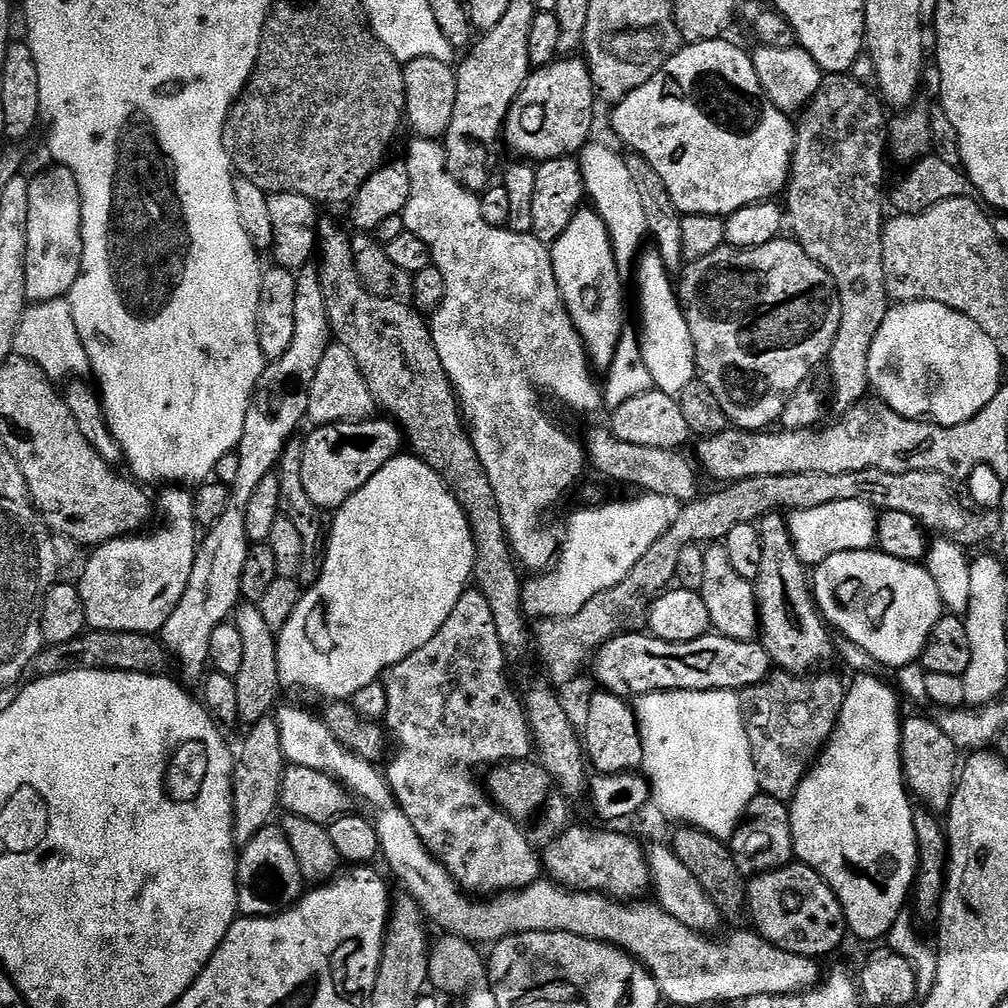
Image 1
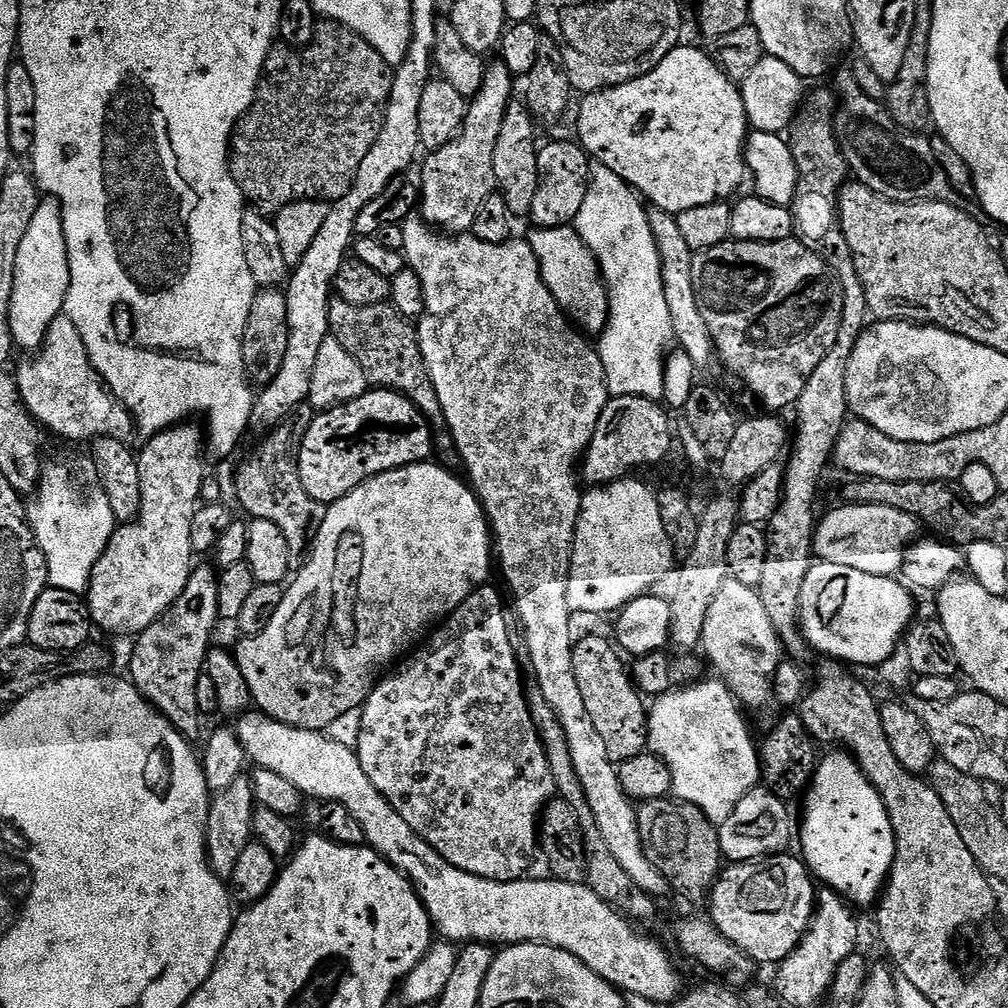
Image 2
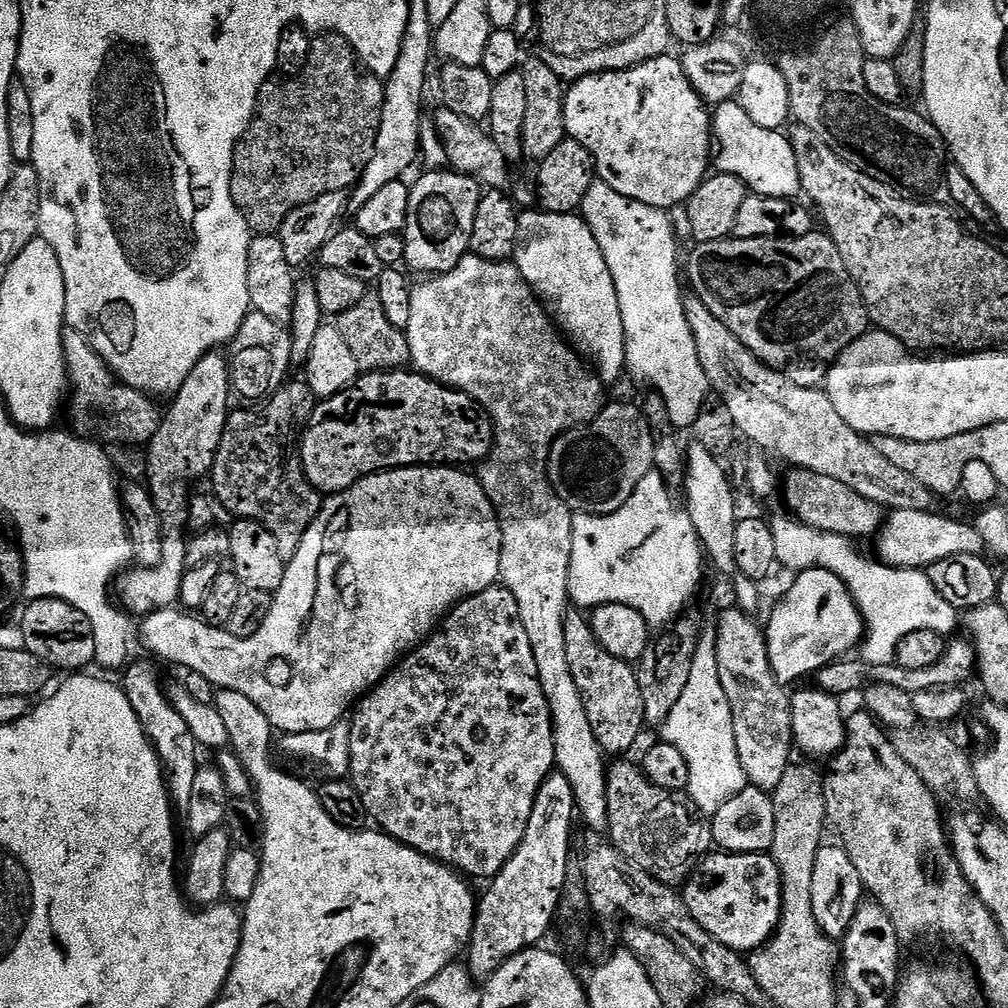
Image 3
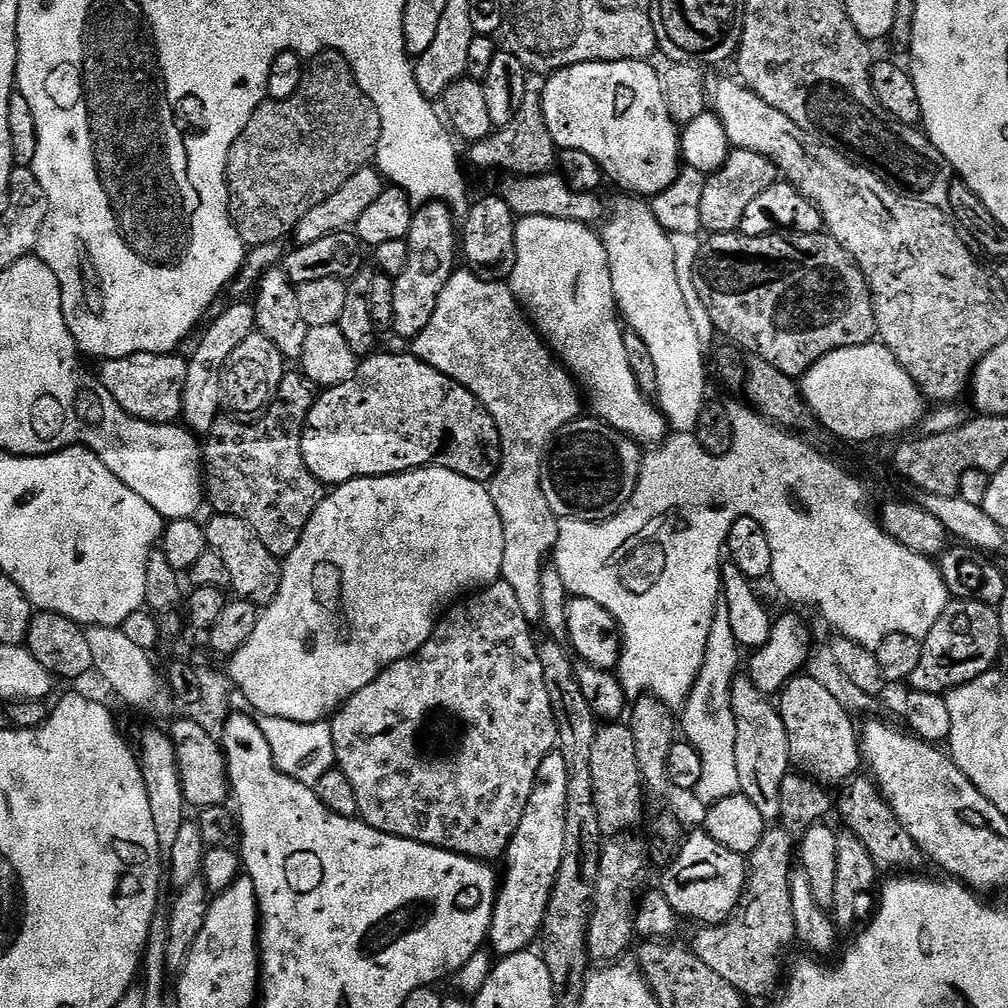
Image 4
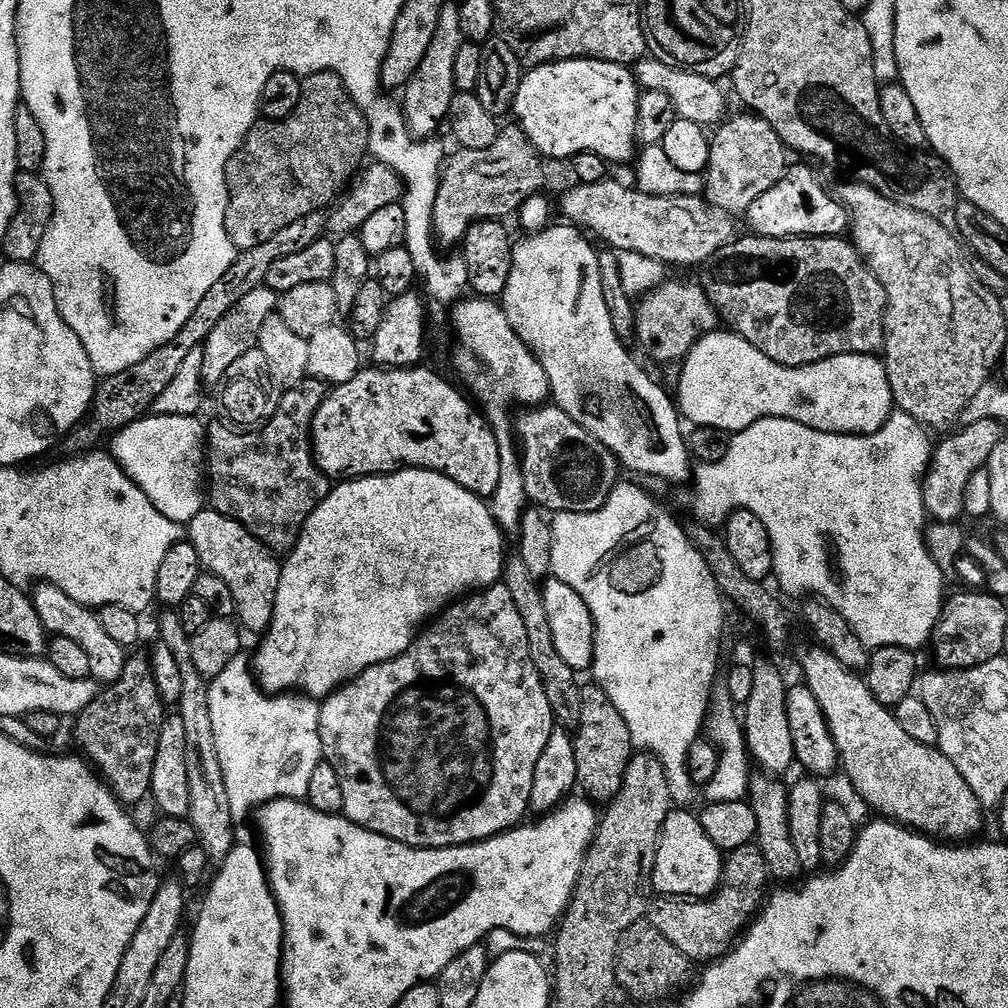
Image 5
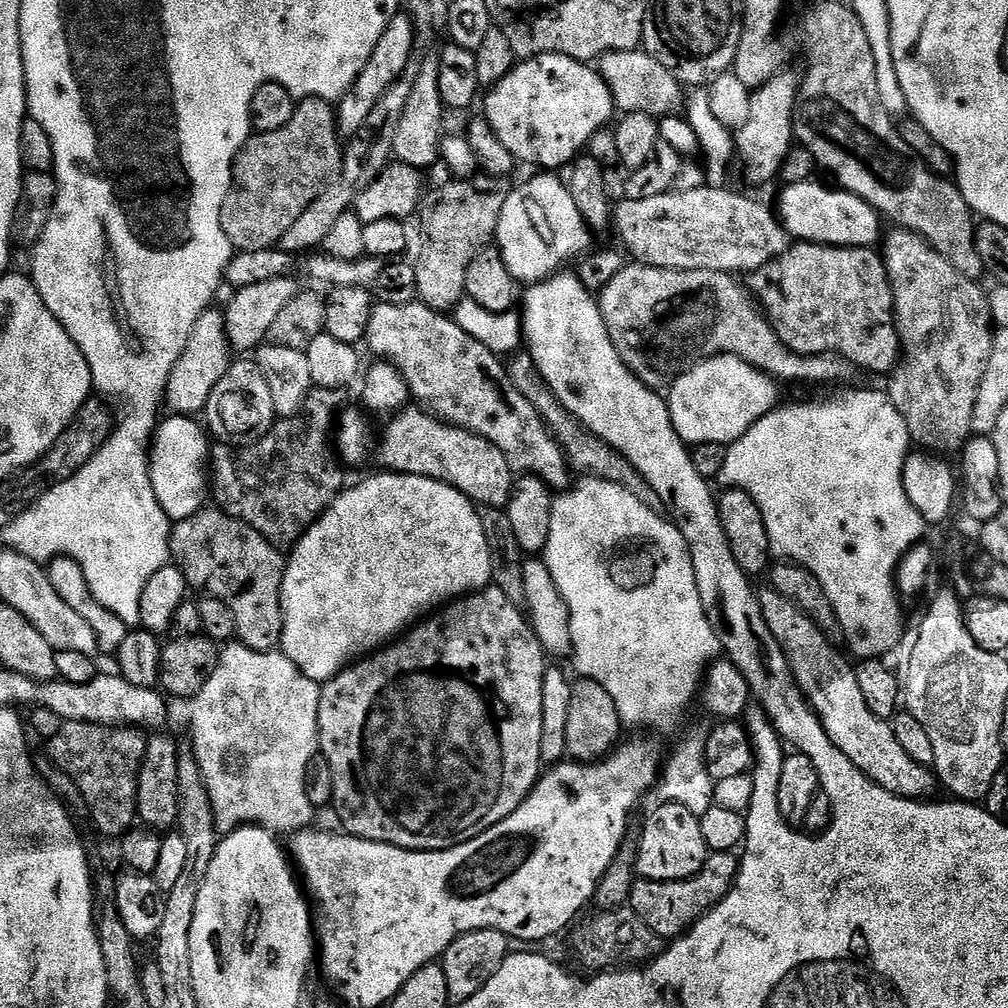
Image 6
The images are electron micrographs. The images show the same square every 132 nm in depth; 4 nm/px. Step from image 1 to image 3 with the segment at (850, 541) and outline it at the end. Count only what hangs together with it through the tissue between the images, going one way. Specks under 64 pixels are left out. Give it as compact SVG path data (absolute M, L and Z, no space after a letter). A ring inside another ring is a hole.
M934 510L930 512L891 511L877 535L876 542L878 542L878 553L876 554L880 562L893 568L926 570L934 562L953 557L954 554L984 556L986 552L982 534L977 530L975 523L963 524L960 520L938 514Z

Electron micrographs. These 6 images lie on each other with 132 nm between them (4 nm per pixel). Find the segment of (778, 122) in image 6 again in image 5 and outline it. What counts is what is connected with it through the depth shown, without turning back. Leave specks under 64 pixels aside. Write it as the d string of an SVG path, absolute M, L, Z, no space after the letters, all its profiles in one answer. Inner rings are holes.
M744 114L717 127L711 139L711 158L704 197L708 204L734 218L745 215L750 206L776 186L790 167L787 145L769 122L755 114Z

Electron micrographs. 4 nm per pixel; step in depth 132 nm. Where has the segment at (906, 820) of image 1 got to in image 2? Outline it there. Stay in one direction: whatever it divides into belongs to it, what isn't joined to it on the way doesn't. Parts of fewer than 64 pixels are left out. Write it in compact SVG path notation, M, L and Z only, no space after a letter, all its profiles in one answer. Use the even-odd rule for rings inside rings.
M832 750L828 757L821 759L814 769L814 775L810 781L810 787L807 789L806 797L808 796L808 809L804 812L804 825L799 825L798 828L798 844L804 847L802 851L802 859L808 865L808 871L812 873L813 877L821 885L829 886L833 891L839 892L842 896L846 897L853 905L859 904L872 904L877 903L878 897L883 893L892 871L892 864L896 861L896 834L895 828L892 825L892 818L884 805L884 799L880 797L880 792L876 789L875 785L868 779L868 775L860 768L859 763L855 756L849 754L844 750Z

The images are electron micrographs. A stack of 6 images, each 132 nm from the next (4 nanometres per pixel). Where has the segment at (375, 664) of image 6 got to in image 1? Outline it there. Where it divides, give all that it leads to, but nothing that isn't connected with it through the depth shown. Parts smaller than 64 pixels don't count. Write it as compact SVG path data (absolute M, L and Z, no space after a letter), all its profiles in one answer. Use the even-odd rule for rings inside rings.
M466 590L458 606L454 606L450 618L442 622L442 630L438 630L426 646L414 650L410 658L387 669L382 680L388 699L388 708L382 713L382 720L391 739L392 736L396 739L397 748L392 761L391 756L387 761L390 790L406 818L410 818L414 830L418 830L418 838L422 838L430 854L469 894L517 892L536 883L542 876L542 860L537 849L522 831L517 831L516 836L504 836L503 828L511 829L512 820L493 802L485 785L481 781L479 784L472 773L475 764L495 766L513 760L526 760L534 752L528 714L521 697L512 693L504 664L504 647L502 642L498 642L498 626L494 626L490 602L486 602L478 590Z

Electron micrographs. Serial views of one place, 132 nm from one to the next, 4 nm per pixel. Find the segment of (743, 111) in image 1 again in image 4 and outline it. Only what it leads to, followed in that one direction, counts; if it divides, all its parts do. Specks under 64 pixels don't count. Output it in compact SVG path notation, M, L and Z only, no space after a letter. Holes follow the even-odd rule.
M595 60L585 64L575 64L569 68L563 68L561 72L553 72L547 77L548 80L542 87L542 103L544 106L544 117L546 126L550 130L550 138L554 138L557 149L560 150L582 150L582 154L590 154L594 162L598 162L601 173L608 176L620 188L625 188L625 193L636 198L653 198L660 192L666 191L680 175L682 169L681 157L681 129L668 109L668 97L664 95L664 82L661 73L651 68L648 60Z

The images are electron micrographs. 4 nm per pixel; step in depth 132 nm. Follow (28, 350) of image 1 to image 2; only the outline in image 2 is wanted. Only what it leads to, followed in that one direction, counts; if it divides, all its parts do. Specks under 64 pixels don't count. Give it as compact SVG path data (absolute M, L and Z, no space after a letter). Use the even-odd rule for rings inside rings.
M62 314L54 318L44 343L35 354L29 356L32 357L22 361L14 375L20 397L38 424L64 440L91 442L100 438L114 438L131 441L132 432L137 431L132 413L108 389L90 362L86 342L82 342L78 326L74 326L68 316Z

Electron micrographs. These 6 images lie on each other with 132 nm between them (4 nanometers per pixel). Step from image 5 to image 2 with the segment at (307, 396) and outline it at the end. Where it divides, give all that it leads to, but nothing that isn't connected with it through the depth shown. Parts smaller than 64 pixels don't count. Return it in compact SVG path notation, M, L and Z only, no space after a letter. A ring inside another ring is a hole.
M301 404L289 419L283 420L265 435L268 437L261 442L260 449L236 472L236 496L241 506L249 512L252 520L274 522L274 526L286 534L286 542L296 562L308 559L312 544L316 541L315 532L322 526L326 511L325 505L316 503L310 494L306 494L306 486L302 486L300 477L302 442L316 415L317 409L311 404Z

